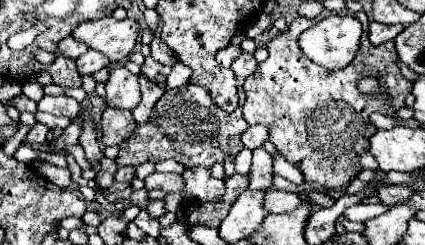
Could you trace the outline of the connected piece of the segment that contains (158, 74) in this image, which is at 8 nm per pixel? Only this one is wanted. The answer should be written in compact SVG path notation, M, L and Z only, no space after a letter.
M152 56L146 57L141 66L141 73L162 88L166 88L166 82L164 82L164 78L166 78L170 72L172 72L172 66L160 64L160 62L156 62Z

